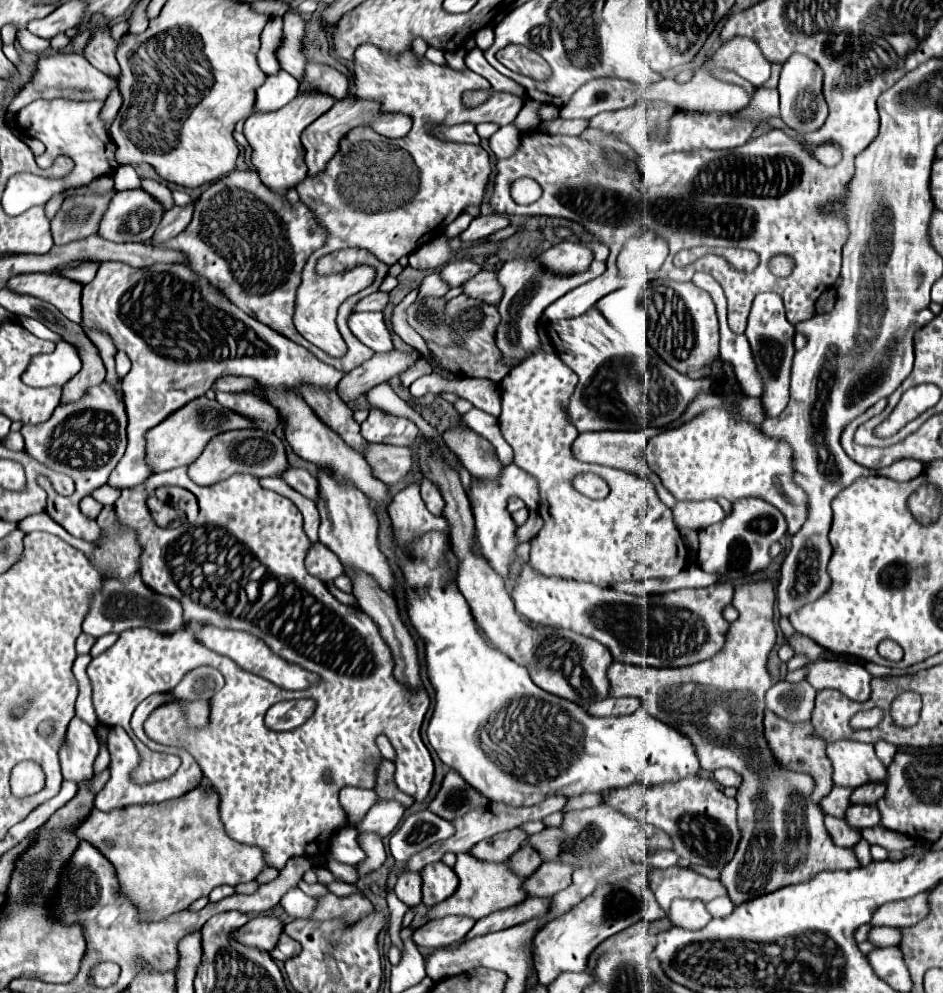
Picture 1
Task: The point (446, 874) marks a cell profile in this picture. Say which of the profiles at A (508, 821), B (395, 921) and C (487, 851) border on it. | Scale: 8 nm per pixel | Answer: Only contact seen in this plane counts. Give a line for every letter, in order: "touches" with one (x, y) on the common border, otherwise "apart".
A: touches (430, 864)
B: apart
C: apart

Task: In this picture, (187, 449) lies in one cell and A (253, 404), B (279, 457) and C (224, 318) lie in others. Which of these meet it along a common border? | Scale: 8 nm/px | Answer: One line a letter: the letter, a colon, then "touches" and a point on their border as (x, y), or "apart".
A: touches (237, 412)
B: touches (216, 436)
C: touches (159, 424)

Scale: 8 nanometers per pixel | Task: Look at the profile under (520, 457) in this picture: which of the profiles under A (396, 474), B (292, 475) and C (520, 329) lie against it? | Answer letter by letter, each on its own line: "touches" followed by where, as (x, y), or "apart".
A: apart
B: apart
C: touches (524, 360)

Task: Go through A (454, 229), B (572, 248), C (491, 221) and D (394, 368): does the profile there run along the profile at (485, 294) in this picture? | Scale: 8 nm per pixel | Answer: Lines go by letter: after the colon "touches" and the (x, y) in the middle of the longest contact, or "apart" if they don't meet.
A: apart
B: apart
C: apart
D: apart

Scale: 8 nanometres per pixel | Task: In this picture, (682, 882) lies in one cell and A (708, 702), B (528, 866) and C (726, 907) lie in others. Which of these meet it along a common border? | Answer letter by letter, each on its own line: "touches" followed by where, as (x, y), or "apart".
A: touches (723, 886)
B: apart
C: touches (716, 898)

